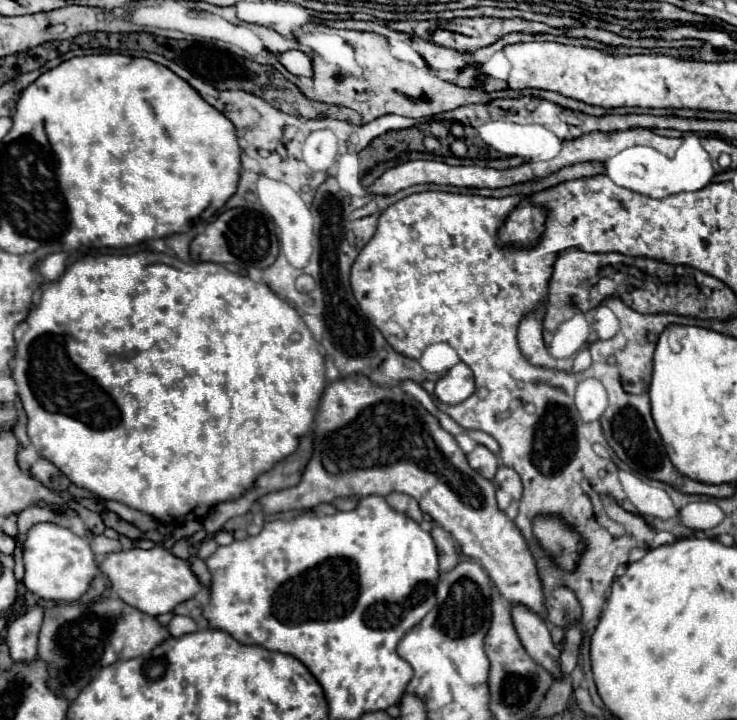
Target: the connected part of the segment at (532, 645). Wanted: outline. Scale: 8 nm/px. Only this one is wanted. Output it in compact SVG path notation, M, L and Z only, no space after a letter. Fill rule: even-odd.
M522 605L512 607L512 619L514 619L514 627L516 627L518 637L522 639L522 645L526 647L528 655L538 665L542 665L546 671L550 671L554 675L554 679L560 679L562 677L560 649L554 647L554 641L550 637L546 623Z

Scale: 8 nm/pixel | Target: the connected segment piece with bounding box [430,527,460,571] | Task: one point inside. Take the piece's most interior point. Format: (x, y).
(447, 553)

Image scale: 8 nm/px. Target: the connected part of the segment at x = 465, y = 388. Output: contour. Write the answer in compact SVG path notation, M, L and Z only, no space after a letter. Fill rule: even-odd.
M458 361L436 381L436 397L442 403L456 405L468 399L472 393L474 393L474 373L464 361Z

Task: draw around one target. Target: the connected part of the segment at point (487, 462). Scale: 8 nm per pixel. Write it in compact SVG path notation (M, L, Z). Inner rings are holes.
M476 445L476 449L468 453L468 463L486 479L494 479L498 469L498 459L486 445Z

